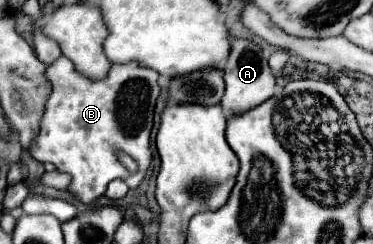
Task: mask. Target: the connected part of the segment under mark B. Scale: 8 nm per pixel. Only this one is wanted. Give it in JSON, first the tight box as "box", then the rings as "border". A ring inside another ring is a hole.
{"box":[30,55,160,205],"border":[[[62,55],[48,67],[46,75],[54,91],[46,103],[42,129],[30,151],[32,157],[42,163],[54,163],[58,171],[68,173],[72,177],[68,191],[86,205],[102,197],[108,183],[114,179],[124,179],[136,189],[152,163],[150,131],[154,105],[160,93],[158,73],[138,63],[122,63],[112,65],[108,77],[92,81],[80,75],[72,61]],[[116,149],[126,151],[138,161],[138,173],[128,173],[116,159]]]}

